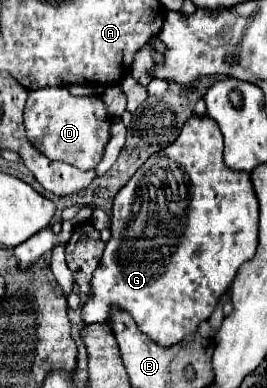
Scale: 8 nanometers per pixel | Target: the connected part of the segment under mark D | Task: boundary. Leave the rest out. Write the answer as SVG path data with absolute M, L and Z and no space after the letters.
M65 86L33 90L25 104L27 138L45 156L69 162L81 170L91 170L99 164L103 146L109 140L109 124L111 116L99 96L71 96Z

